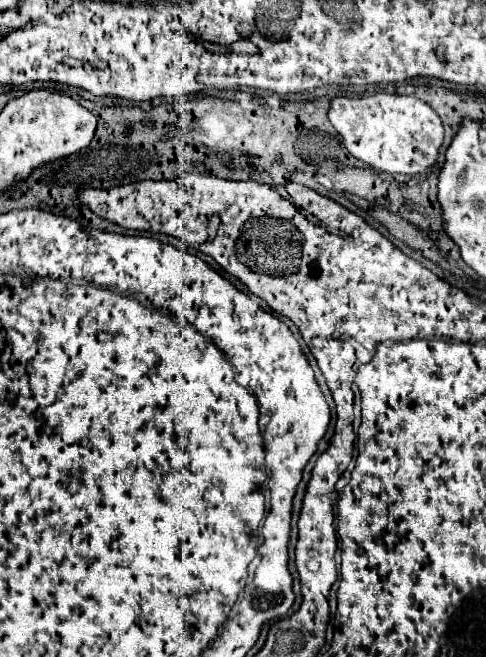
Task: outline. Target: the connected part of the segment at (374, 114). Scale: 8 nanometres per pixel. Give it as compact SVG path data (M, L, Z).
M375 94L367 98L337 97L331 102L329 122L343 136L345 148L365 164L373 166L381 172L391 174L423 174L429 166L437 162L439 148L443 144L443 124L437 112L415 96L391 96L391 94Z

